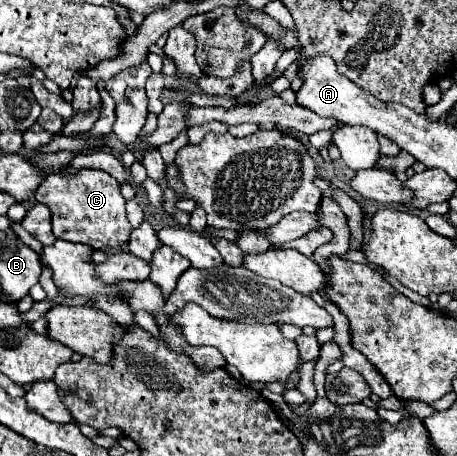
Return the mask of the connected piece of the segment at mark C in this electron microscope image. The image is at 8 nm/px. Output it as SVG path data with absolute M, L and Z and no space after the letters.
M77 169L73 173L47 175L35 191L35 201L43 203L51 211L53 235L57 239L89 245L91 249L119 247L129 241L131 225L125 213L125 199L119 191L119 183L101 169Z

